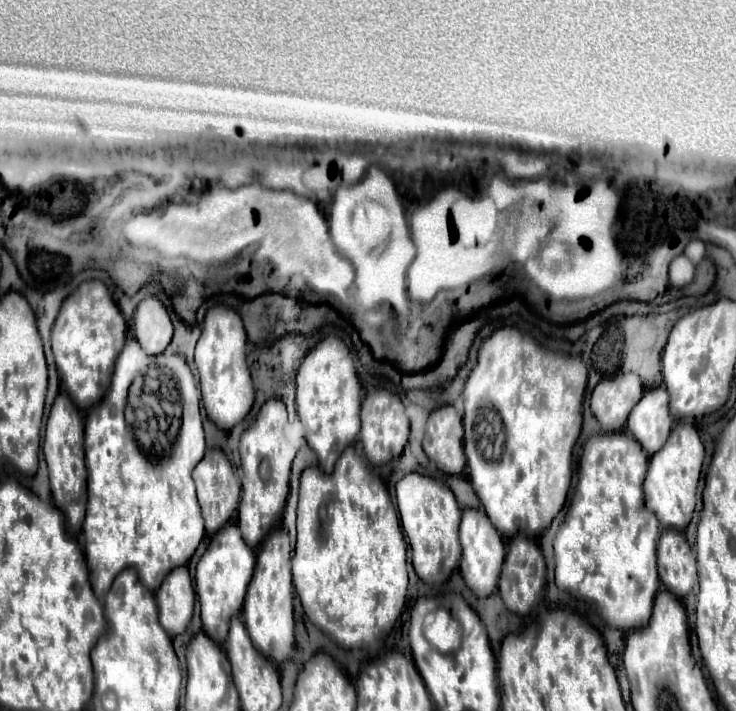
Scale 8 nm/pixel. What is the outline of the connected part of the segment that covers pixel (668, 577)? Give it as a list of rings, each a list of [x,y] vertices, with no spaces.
[[[664,529],[658,541],[658,573],[662,583],[678,597],[686,597],[698,575],[696,557],[682,531]]]

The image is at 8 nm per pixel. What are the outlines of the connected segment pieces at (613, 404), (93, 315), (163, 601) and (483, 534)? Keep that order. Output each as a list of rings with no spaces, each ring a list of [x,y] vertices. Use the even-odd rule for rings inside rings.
[[[620,373],[596,385],[590,399],[590,409],[596,415],[602,431],[620,431],[626,425],[628,413],[644,395],[644,385],[636,373]]]
[[[86,281],[64,299],[60,315],[52,327],[50,341],[58,375],[62,377],[68,395],[80,409],[88,409],[104,397],[110,385],[114,361],[124,345],[124,337],[126,321],[102,281]]]
[[[176,567],[156,591],[160,625],[174,637],[184,633],[194,611],[194,587],[186,567]]]
[[[464,509],[462,511],[462,523],[460,523],[460,545],[462,545],[462,559],[460,559],[460,571],[466,581],[466,585],[478,595],[488,597],[496,591],[500,567],[504,563],[504,541],[496,529],[492,529],[492,523],[488,517],[484,517],[484,511],[478,509]]]

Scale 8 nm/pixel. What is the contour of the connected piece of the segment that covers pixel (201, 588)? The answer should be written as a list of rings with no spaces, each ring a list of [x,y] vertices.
[[[234,523],[226,525],[214,535],[210,547],[196,565],[196,593],[202,605],[202,627],[204,633],[208,633],[208,637],[212,637],[218,643],[224,643],[228,635],[230,617],[238,613],[244,603],[244,593],[248,589],[248,581],[252,579],[254,565],[254,551],[248,549],[248,545],[244,545],[240,529],[236,529]]]

